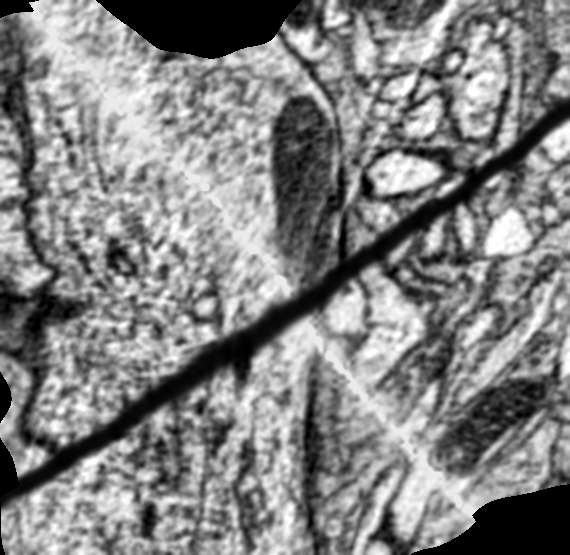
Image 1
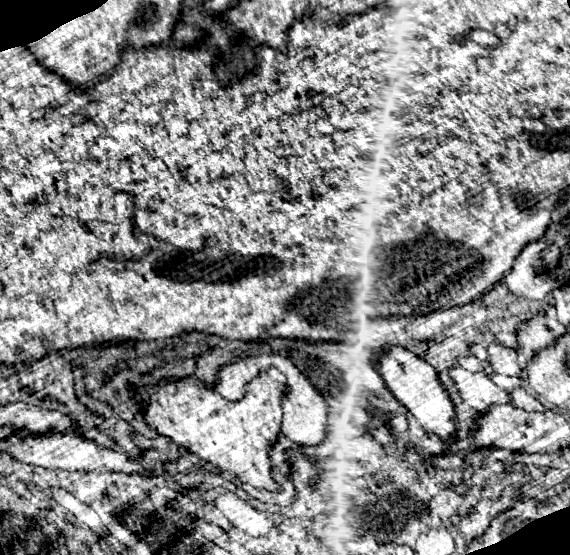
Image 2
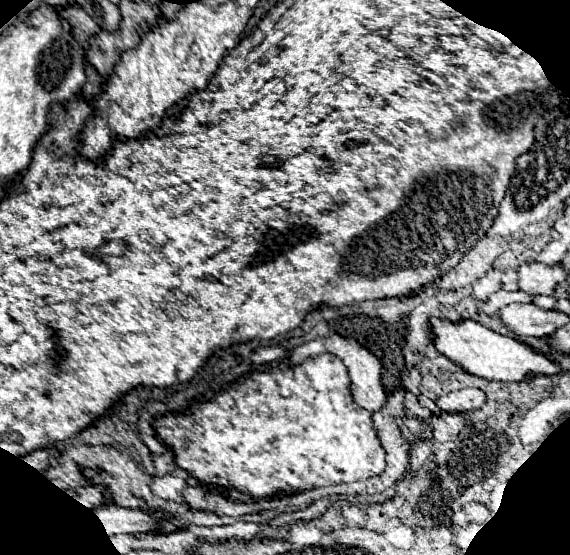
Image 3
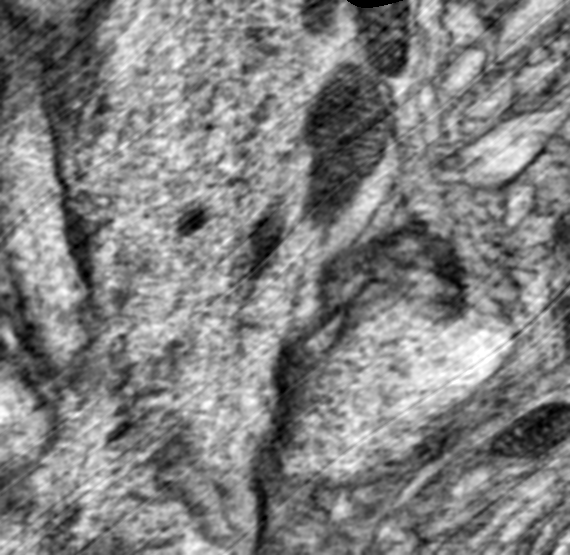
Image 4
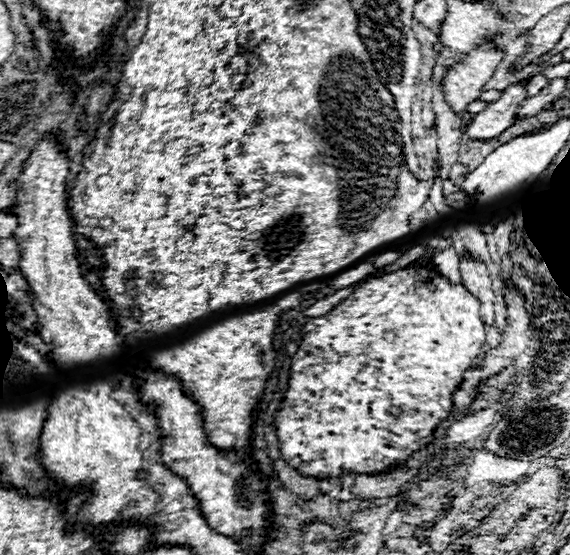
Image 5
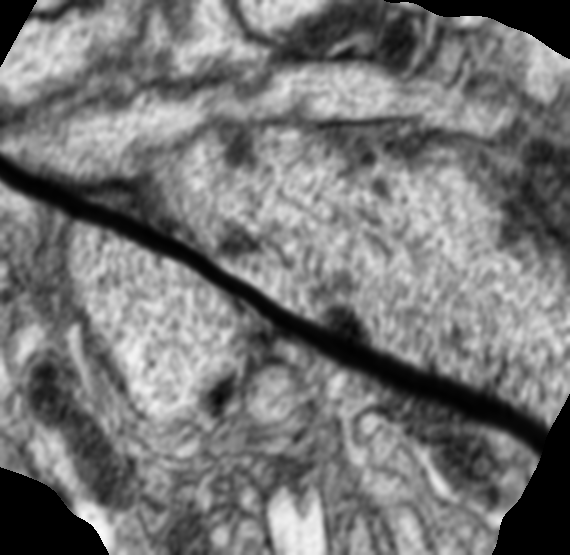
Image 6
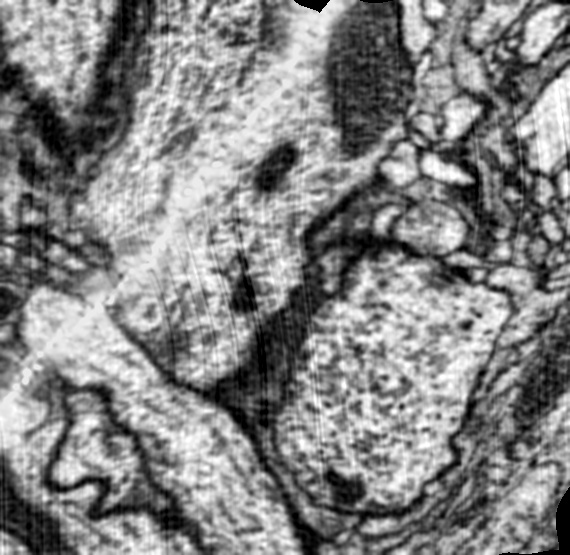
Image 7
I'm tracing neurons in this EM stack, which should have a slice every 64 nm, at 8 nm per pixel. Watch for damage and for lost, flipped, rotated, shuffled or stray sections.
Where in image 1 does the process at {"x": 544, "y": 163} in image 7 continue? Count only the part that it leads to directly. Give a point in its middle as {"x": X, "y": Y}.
{"x": 403, "y": 170}

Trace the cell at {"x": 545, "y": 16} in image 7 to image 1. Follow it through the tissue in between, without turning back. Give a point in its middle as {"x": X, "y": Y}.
{"x": 423, "y": 121}

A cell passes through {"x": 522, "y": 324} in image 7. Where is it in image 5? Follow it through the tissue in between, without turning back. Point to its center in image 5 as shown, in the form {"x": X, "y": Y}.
{"x": 479, "y": 280}

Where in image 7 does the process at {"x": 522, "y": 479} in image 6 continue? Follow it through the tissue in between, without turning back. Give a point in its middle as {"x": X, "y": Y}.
{"x": 417, "y": 34}

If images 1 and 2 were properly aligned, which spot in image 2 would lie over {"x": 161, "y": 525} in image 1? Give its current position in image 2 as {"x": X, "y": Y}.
{"x": 23, "y": 193}

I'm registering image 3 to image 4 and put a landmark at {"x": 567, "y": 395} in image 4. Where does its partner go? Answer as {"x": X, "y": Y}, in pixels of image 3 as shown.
{"x": 383, "y": 551}

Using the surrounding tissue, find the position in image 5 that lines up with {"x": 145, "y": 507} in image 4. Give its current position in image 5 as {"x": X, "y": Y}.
{"x": 154, "y": 487}

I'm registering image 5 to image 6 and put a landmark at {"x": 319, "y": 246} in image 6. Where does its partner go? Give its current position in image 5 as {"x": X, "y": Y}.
{"x": 231, "y": 267}

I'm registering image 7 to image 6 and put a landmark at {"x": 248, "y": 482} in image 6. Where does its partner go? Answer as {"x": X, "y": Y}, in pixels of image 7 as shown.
{"x": 526, "y": 210}

